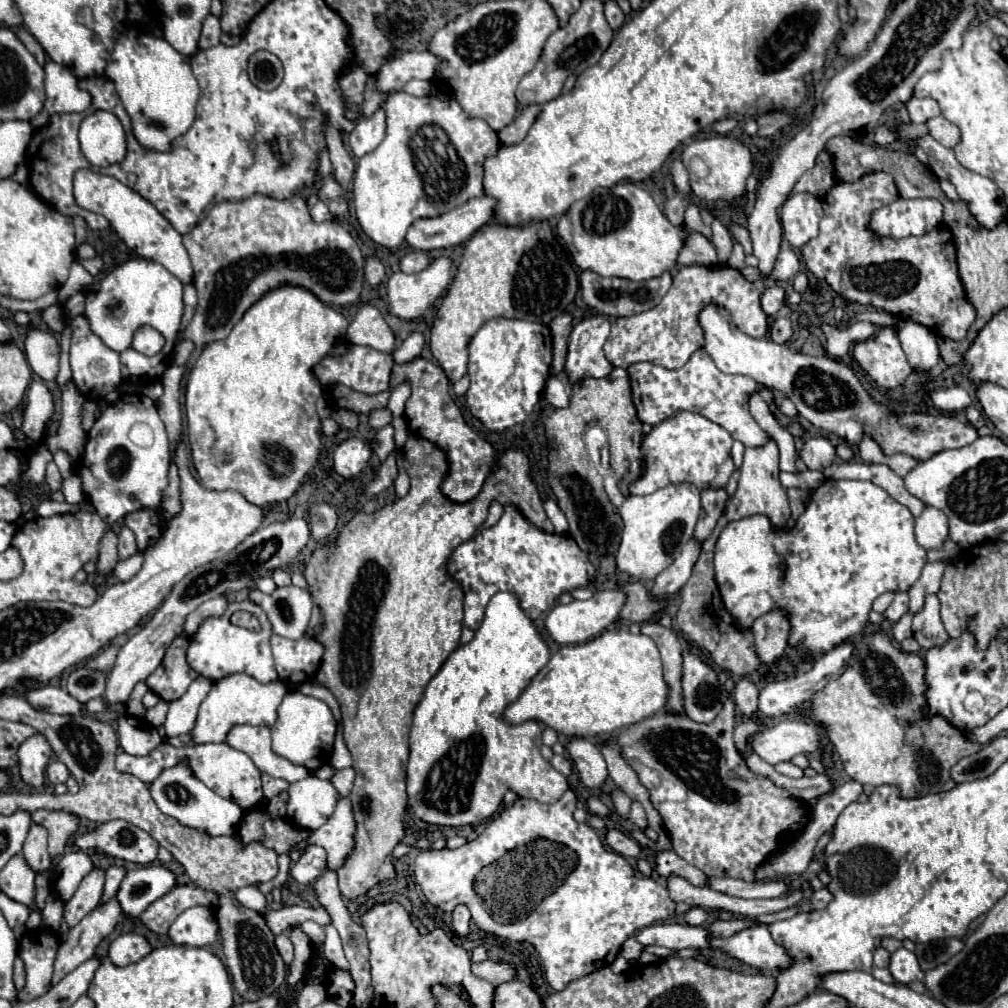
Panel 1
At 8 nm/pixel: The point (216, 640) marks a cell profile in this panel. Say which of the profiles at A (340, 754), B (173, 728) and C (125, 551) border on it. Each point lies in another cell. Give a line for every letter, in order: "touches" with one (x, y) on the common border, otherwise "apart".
A: apart
B: touches (206, 678)
C: apart

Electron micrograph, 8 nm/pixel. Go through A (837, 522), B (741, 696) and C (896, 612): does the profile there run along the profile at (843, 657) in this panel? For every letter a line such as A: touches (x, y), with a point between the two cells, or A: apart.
A: touches (833, 647)
B: touches (757, 700)
C: apart

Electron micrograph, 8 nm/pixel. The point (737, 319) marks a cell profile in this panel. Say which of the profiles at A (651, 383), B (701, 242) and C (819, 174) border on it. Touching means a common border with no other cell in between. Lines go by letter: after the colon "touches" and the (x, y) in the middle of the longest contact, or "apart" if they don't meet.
A: touches (663, 365)
B: touches (697, 264)
C: apart

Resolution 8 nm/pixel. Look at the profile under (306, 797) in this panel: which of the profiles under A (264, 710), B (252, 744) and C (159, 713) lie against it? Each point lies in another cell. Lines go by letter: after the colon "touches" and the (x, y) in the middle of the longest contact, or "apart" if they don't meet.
A: apart
B: touches (301, 779)
C: apart

